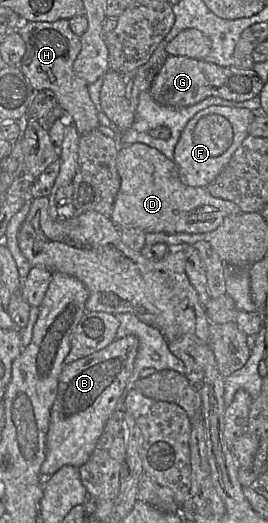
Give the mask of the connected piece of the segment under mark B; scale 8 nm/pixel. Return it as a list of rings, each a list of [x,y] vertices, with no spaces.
[[[129,335],[64,366],[50,413],[46,457],[40,469],[43,477],[53,475],[64,465],[80,468],[88,461],[107,420],[117,409],[118,400],[132,374],[138,348],[138,338]]]

